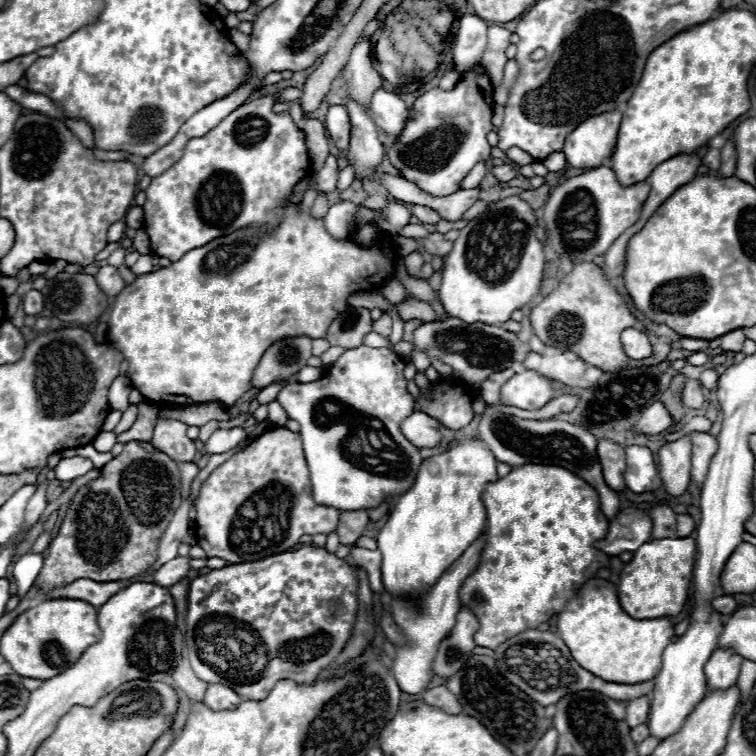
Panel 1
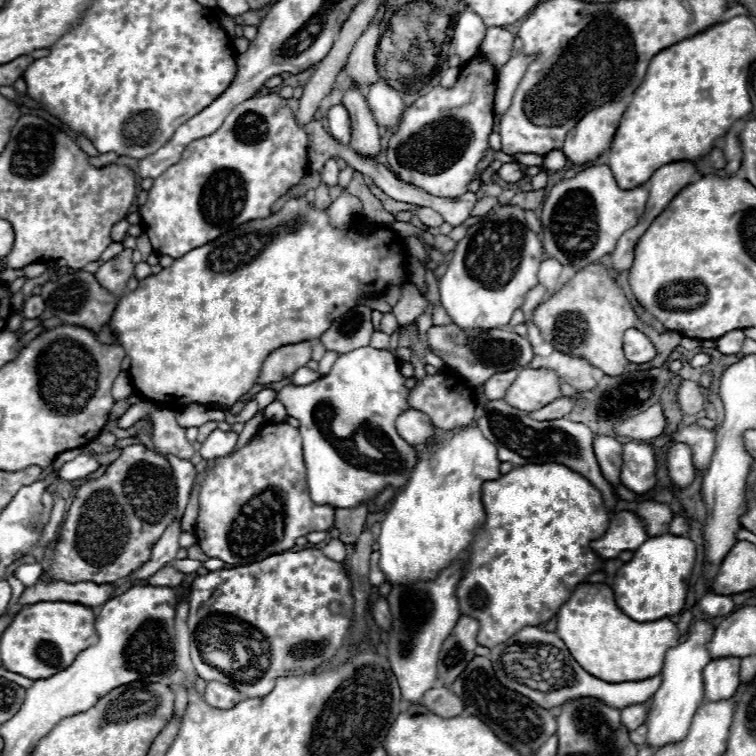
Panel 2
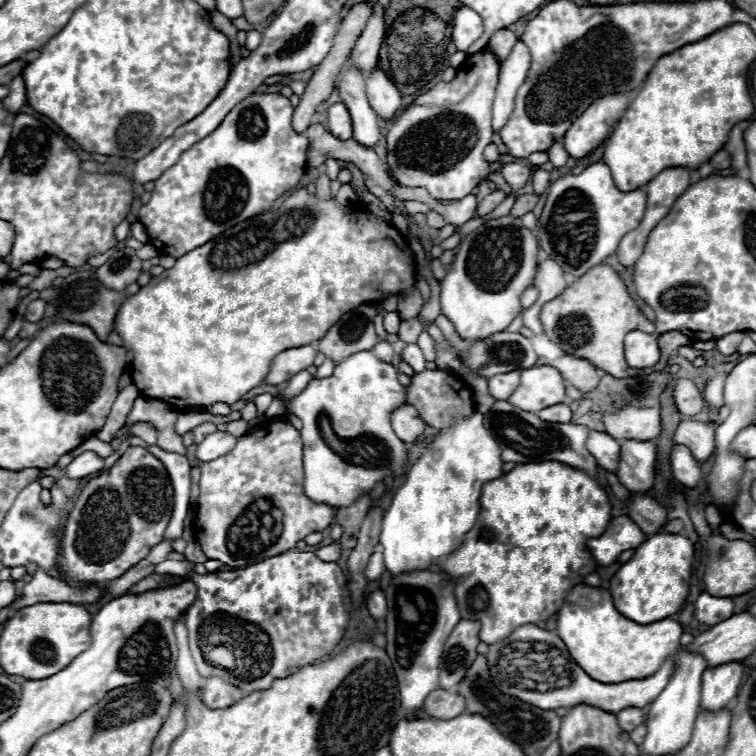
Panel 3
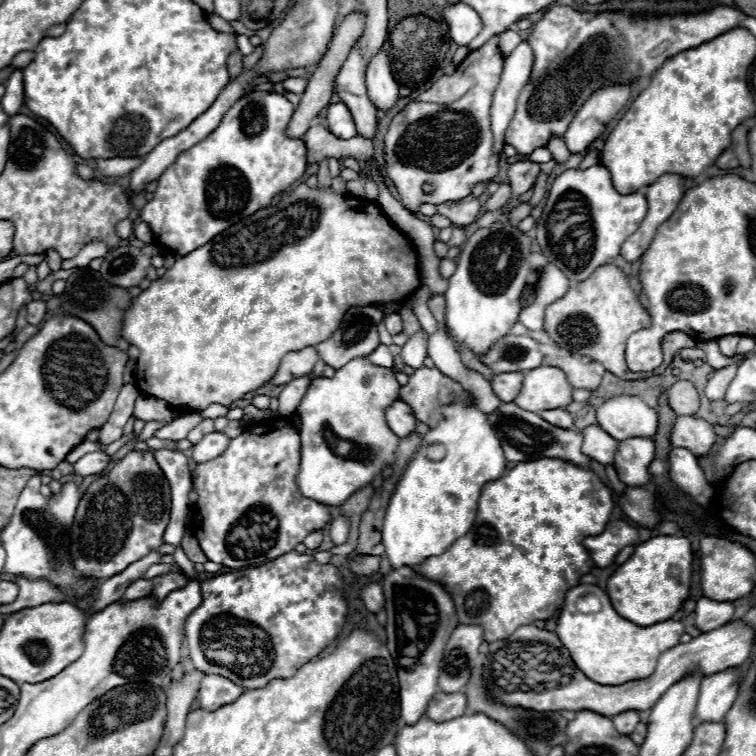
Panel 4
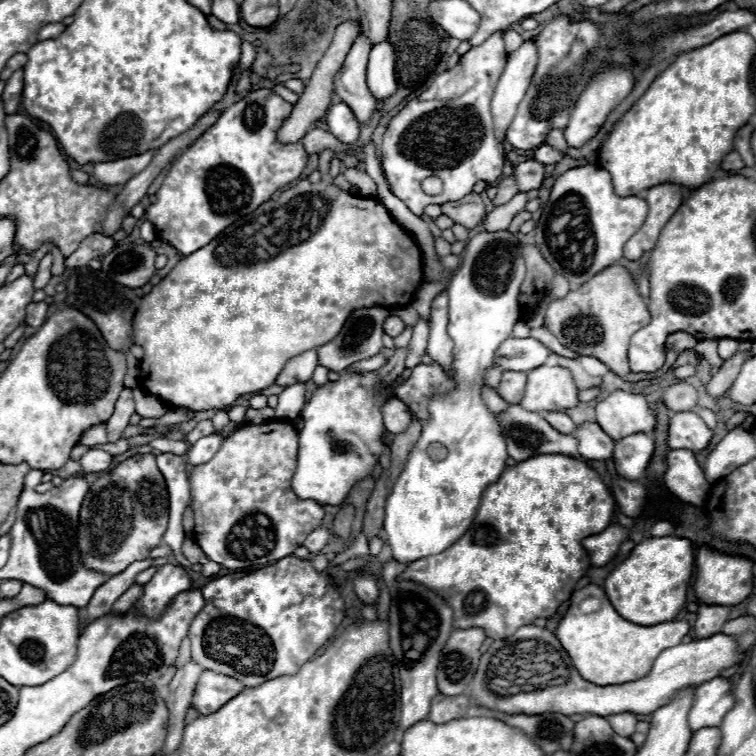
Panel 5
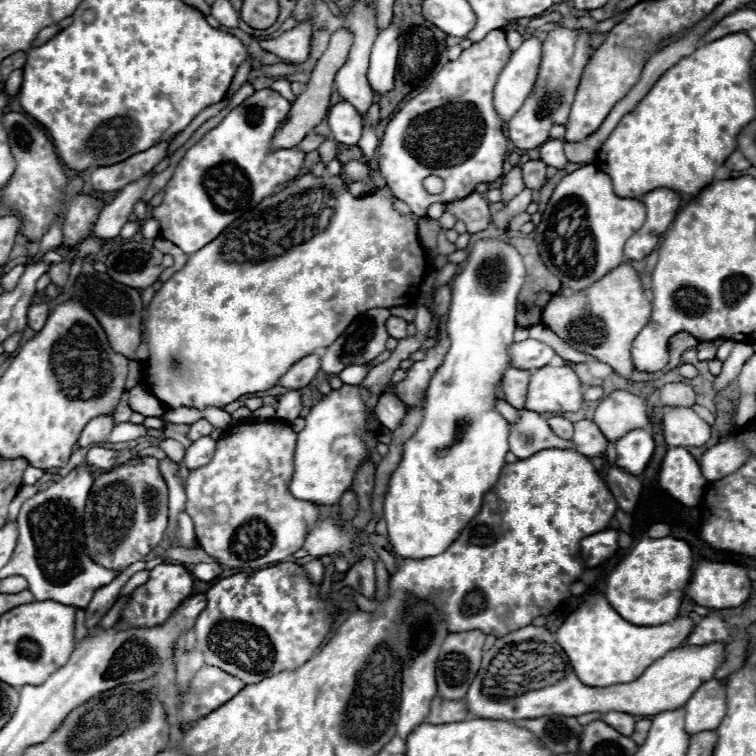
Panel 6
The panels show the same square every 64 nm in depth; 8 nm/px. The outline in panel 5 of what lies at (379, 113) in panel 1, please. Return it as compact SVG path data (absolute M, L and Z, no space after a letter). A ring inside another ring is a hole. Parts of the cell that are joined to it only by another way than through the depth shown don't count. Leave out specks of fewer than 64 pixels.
M386 36L382 42L378 42L370 50L370 60L368 60L366 82L376 100L386 100L388 96L392 96L396 92L394 66L396 66L394 46Z

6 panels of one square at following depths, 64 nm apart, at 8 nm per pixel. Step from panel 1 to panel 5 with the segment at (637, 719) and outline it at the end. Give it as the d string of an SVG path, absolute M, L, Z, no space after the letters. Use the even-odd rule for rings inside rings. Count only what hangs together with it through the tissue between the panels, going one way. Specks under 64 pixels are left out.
M624 712L624 714L610 714L606 716L610 726L618 732L618 734L624 734L624 736L632 736L634 730L636 730L636 716L630 714L630 712Z

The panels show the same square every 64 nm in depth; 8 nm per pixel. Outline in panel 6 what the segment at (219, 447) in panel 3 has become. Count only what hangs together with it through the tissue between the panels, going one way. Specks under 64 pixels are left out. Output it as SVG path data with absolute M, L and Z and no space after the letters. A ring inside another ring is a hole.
M202 436L202 438L198 438L196 442L192 442L186 448L182 464L188 470L196 470L196 468L200 468L200 466L204 466L204 464L210 462L214 450L216 450L216 440L210 438L210 436Z

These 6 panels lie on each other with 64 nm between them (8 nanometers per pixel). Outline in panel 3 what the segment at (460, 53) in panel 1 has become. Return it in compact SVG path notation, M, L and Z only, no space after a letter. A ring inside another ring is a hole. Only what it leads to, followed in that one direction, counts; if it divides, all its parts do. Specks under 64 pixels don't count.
M460 6L452 16L452 40L456 42L458 50L468 50L468 46L480 38L484 32L482 18L468 6Z

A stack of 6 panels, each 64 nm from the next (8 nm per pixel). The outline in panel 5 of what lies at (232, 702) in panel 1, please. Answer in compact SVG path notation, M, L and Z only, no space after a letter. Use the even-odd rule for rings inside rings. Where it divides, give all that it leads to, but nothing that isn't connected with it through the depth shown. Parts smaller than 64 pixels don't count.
M204 670L196 682L190 706L196 708L200 714L212 714L212 710L224 706L224 702L240 694L240 690L244 690L244 684L238 682L236 678Z

